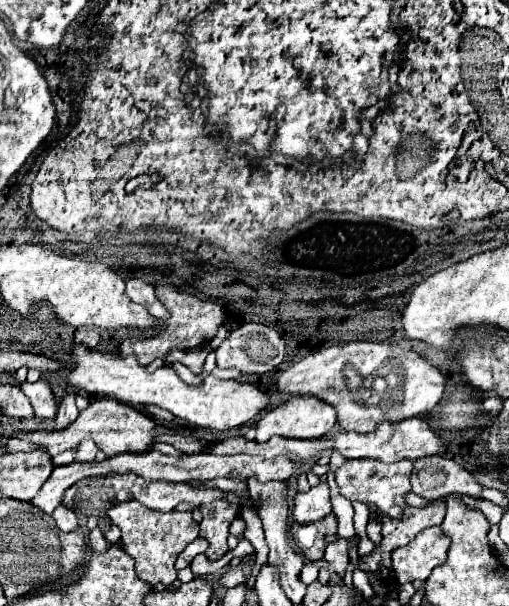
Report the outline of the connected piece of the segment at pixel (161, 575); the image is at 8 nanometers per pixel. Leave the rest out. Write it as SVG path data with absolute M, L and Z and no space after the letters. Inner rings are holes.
M124 502L108 510L108 518L112 524L120 526L126 554L130 554L136 560L136 574L144 582L158 584L162 582L168 586L176 580L176 556L182 552L184 546L188 546L194 538L198 538L198 522L194 522L191 511L158 512L158 510L146 510L140 502Z

